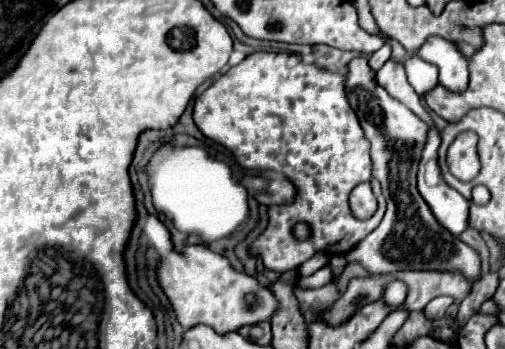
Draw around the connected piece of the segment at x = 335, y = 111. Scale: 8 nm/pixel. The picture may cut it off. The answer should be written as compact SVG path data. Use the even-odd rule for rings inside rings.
M254 52L254 54L250 54L242 64L238 64L238 66L230 68L226 74L222 74L208 90L204 90L204 92L196 98L196 104L194 104L194 122L196 122L196 126L202 130L202 134L204 134L206 138L210 138L210 140L214 140L214 142L226 146L228 150L232 150L234 156L236 156L236 160L238 160L238 164L240 164L242 168L246 168L246 170L276 170L276 172L278 172L278 170L284 170L284 172L286 172L286 178L294 184L294 188L296 188L294 204L283 205L280 209L277 209L277 205L269 206L268 226L266 226L266 230L248 246L248 254L254 256L254 258L262 258L262 262L264 262L264 266L266 266L268 270L286 272L286 270L298 268L298 266L302 266L306 260L310 260L314 254L318 254L320 251L324 252L324 254L328 254L328 256L348 254L362 238L366 238L366 234L370 234L370 232L380 224L380 220L382 220L382 216L384 216L384 212L386 212L386 200L384 200L384 196L382 196L382 192L380 192L380 182L374 182L374 178L372 178L370 142L368 142L366 136L364 136L364 130L362 130L362 126L360 126L360 120L358 120L356 112L350 108L350 102L348 102L346 92L344 92L344 76L342 76L342 74L332 74L332 72L328 72L328 70L322 70L322 68L314 66L314 64L304 64L296 54ZM291 160L301 160L301 164L294 165L294 170L288 172L288 162L291 162ZM360 182L370 182L370 184L372 184L372 190L374 190L374 196L378 198L378 210L376 210L376 214L374 214L370 220L356 220L356 218L352 216L352 212L350 212L350 206L348 206L348 194L350 194L352 188L358 186ZM298 222L304 222L304 224L308 224L308 228L310 228L310 236L308 236L306 240L298 240L298 238L292 234L292 228L294 228L294 224L298 224Z

